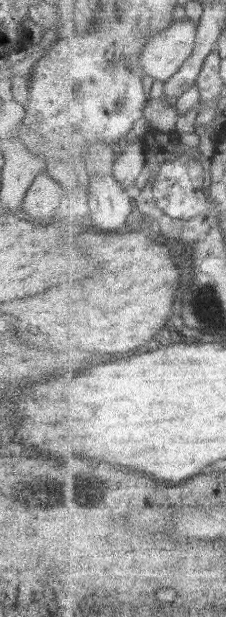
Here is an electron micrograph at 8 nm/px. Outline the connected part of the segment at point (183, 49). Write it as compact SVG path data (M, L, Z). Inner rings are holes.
M191 19L178 20L148 43L142 58L146 70L154 79L165 83L182 70L195 53L200 31L198 25Z

